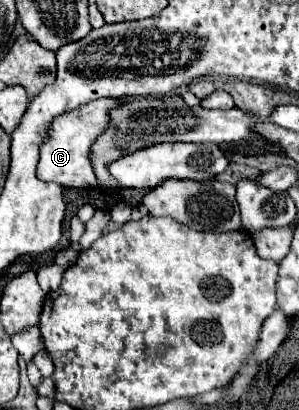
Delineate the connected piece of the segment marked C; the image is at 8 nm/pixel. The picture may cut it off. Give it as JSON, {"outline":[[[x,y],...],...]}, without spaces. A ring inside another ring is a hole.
{"outline":[[[98,99],[98,101],[90,101],[88,105],[80,105],[72,111],[66,111],[62,115],[56,115],[50,121],[46,141],[40,145],[40,161],[36,167],[38,179],[52,181],[62,187],[76,187],[76,189],[94,187],[96,177],[90,175],[88,151],[90,151],[90,145],[94,143],[94,139],[110,125],[108,111],[118,103],[120,101],[116,101],[116,99]]]}

